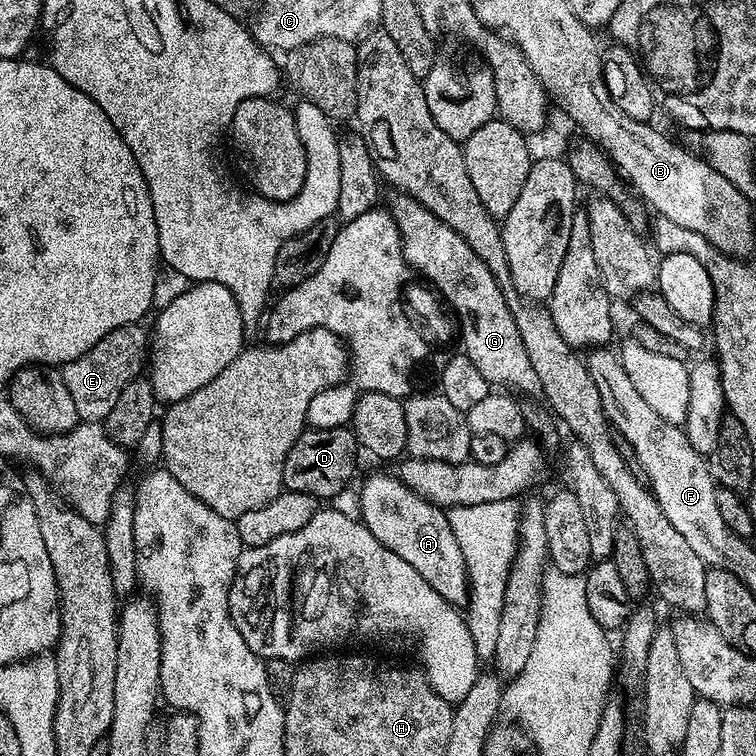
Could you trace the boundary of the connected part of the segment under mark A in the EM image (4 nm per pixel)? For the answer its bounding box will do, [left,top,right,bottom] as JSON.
[359,475,469,606]

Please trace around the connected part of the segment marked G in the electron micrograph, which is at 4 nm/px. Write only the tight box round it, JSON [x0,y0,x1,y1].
[390,194,542,397]

